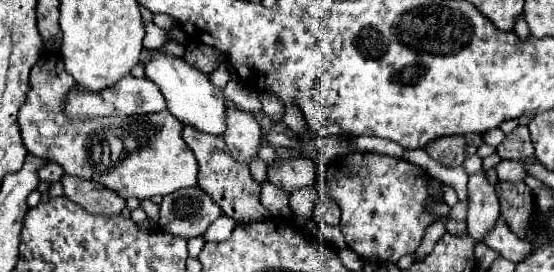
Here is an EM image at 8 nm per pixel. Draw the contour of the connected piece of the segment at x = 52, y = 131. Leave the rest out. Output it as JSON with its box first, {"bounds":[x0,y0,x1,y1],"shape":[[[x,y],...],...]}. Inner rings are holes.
{"bounds":[18,53,198,199],"shape":[[[44,53],[30,71],[30,91],[26,93],[26,103],[20,107],[18,123],[22,141],[28,153],[36,157],[44,157],[64,167],[68,175],[84,177],[88,181],[100,183],[124,199],[138,197],[150,199],[154,195],[168,195],[184,187],[196,185],[198,177],[198,161],[194,153],[186,147],[182,139],[184,125],[172,117],[166,109],[160,113],[150,115],[136,115],[136,117],[102,117],[102,119],[88,119],[88,121],[70,121],[64,113],[64,97],[70,91],[68,87],[74,85],[74,79],[64,71],[64,63],[60,63],[58,53]]]}

